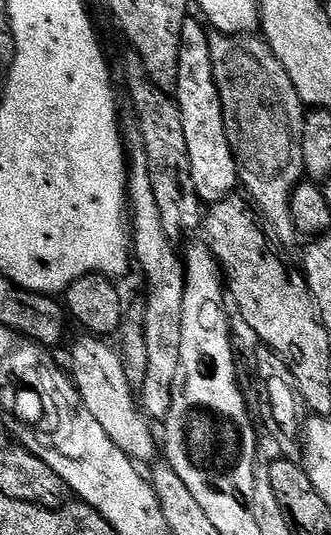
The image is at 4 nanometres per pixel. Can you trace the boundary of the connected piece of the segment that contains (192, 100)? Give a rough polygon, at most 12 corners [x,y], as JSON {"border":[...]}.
{"border":[[190,16],[175,97],[202,203],[234,193],[210,31]]}

